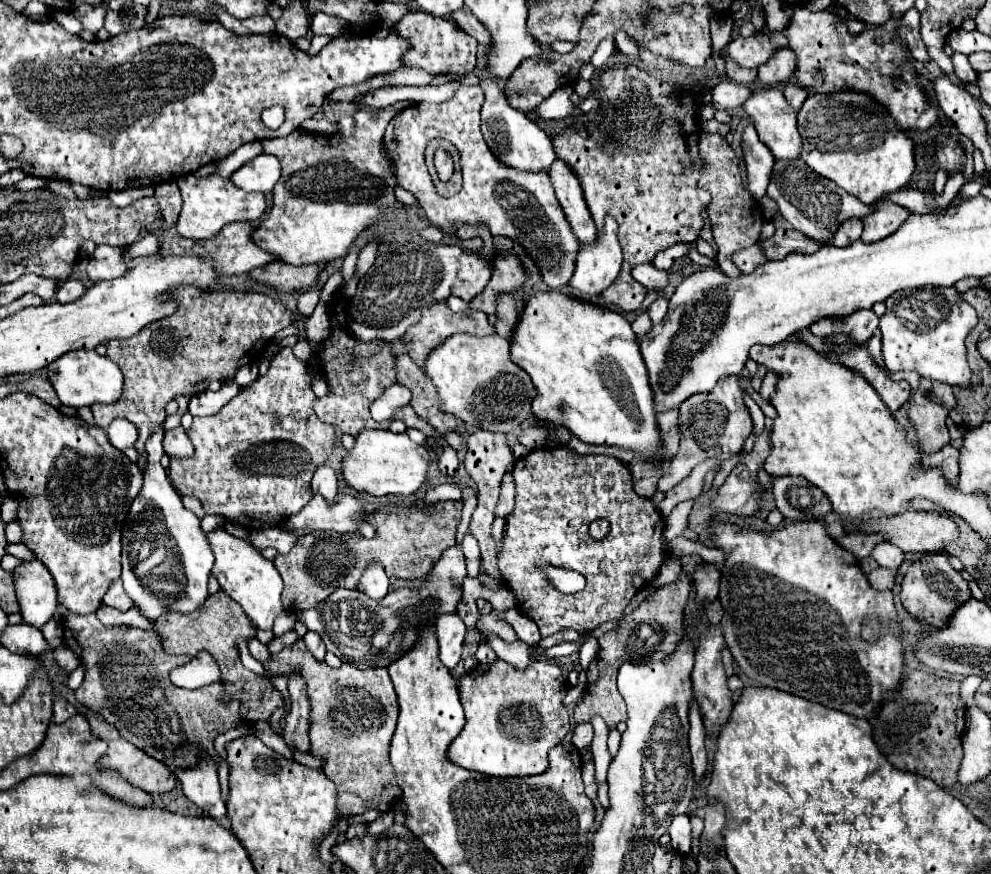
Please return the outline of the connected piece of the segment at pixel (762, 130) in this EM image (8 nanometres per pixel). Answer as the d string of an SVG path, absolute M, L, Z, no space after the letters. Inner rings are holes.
M753 88L751 96L745 100L743 104L745 112L749 114L749 118L753 120L755 124L755 130L759 134L759 140L773 152L773 156L777 160L781 158L799 158L799 152L801 152L801 136L797 132L797 114L795 110L787 104L785 96L781 90L777 88Z

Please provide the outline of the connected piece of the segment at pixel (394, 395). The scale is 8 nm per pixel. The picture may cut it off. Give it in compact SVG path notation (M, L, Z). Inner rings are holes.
M393 384L389 386L373 404L371 404L371 418L375 422L383 422L383 420L391 420L393 414L401 408L407 406L411 402L411 390L401 386L401 384Z

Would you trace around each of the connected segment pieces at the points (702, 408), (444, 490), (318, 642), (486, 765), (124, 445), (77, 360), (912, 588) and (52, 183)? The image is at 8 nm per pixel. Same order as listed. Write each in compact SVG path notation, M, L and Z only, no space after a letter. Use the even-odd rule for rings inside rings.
M727 376L719 380L719 384L711 392L695 394L687 398L679 406L679 432L681 432L681 444L679 452L673 458L669 472L659 480L659 490L667 492L675 484L679 484L689 472L701 464L707 458L717 458L717 460L727 460L743 450L743 444L747 436L753 430L751 414L745 406L743 400L743 390L737 384L737 376Z
M441 484L425 494L427 502L439 502L439 500L461 500L461 490L455 484Z
M309 630L309 632L303 636L303 640L305 640L307 648L311 650L311 654L313 654L317 660L323 660L323 656L325 656L325 648L323 648L323 640L321 640L321 636L319 636L317 632Z
M495 660L493 664L479 664L473 672L467 672L463 678L459 678L465 728L447 748L447 760L487 776L533 776L545 772L549 766L547 752L559 744L570 730L569 712L563 704L567 691L568 684L563 680L561 668L545 660L531 660L525 670L517 670L503 660ZM519 724L531 724L531 732L523 736L523 732L519 732Z
M113 420L107 428L107 436L117 450L127 450L135 446L139 432L128 420Z
M73 350L59 356L59 360L53 360L47 366L47 378L55 388L61 404L73 406L73 408L91 406L95 402L111 404L111 402L117 402L123 392L123 374L119 366L115 366L105 356L99 356L95 350Z
M943 552L925 554L923 558L915 560L901 582L901 602L905 610L917 620L931 626L945 626L951 612L955 612L955 608L965 604L969 598L971 590L967 588L967 582L959 576L957 570L951 568L947 554Z
M49 180L49 186L47 186L47 188L51 188L53 192L57 192L57 194L61 194L61 196L65 196L65 198L71 198L71 200L77 198L75 192L71 190L69 182L65 182L65 180Z

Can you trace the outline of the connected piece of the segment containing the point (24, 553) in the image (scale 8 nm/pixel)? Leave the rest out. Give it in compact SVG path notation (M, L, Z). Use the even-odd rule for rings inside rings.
M21 542L19 544L9 544L7 546L7 554L15 556L15 558L21 558L21 560L33 560L35 558L35 554Z

